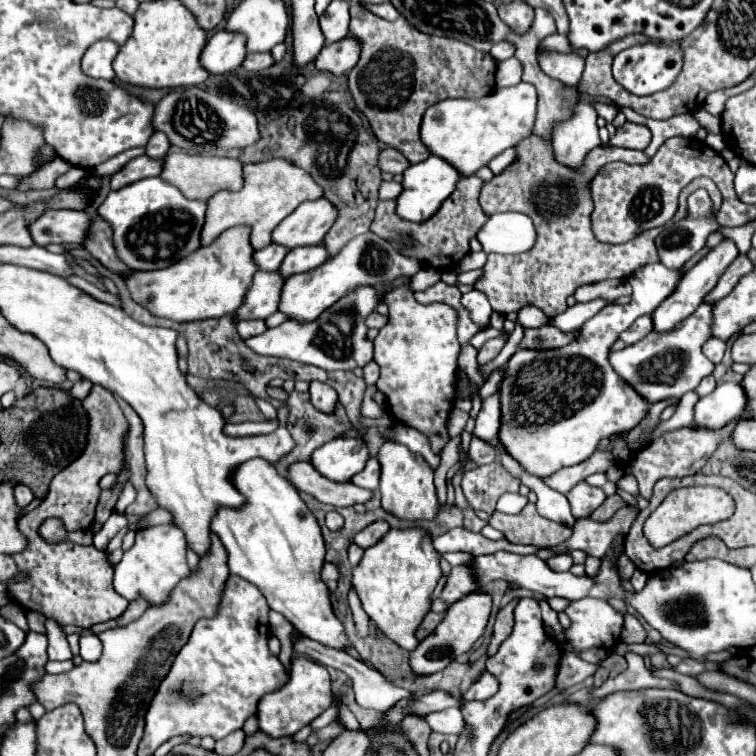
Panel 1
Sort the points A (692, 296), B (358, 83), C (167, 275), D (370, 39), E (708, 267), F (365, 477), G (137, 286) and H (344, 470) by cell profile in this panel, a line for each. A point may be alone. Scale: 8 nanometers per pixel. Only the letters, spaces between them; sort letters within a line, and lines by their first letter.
A E
B D
C G
F
H

